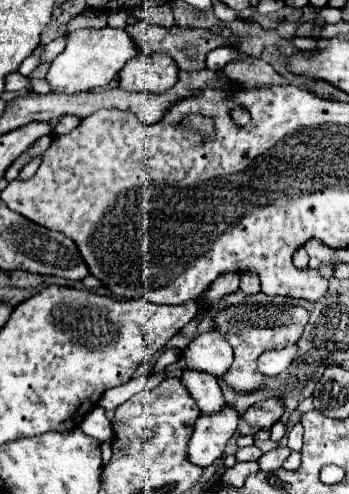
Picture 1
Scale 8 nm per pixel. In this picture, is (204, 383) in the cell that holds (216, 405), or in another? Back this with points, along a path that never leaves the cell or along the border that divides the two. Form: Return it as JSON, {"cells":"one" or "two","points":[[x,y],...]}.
{"cells":"one","points":[[213,392]]}

